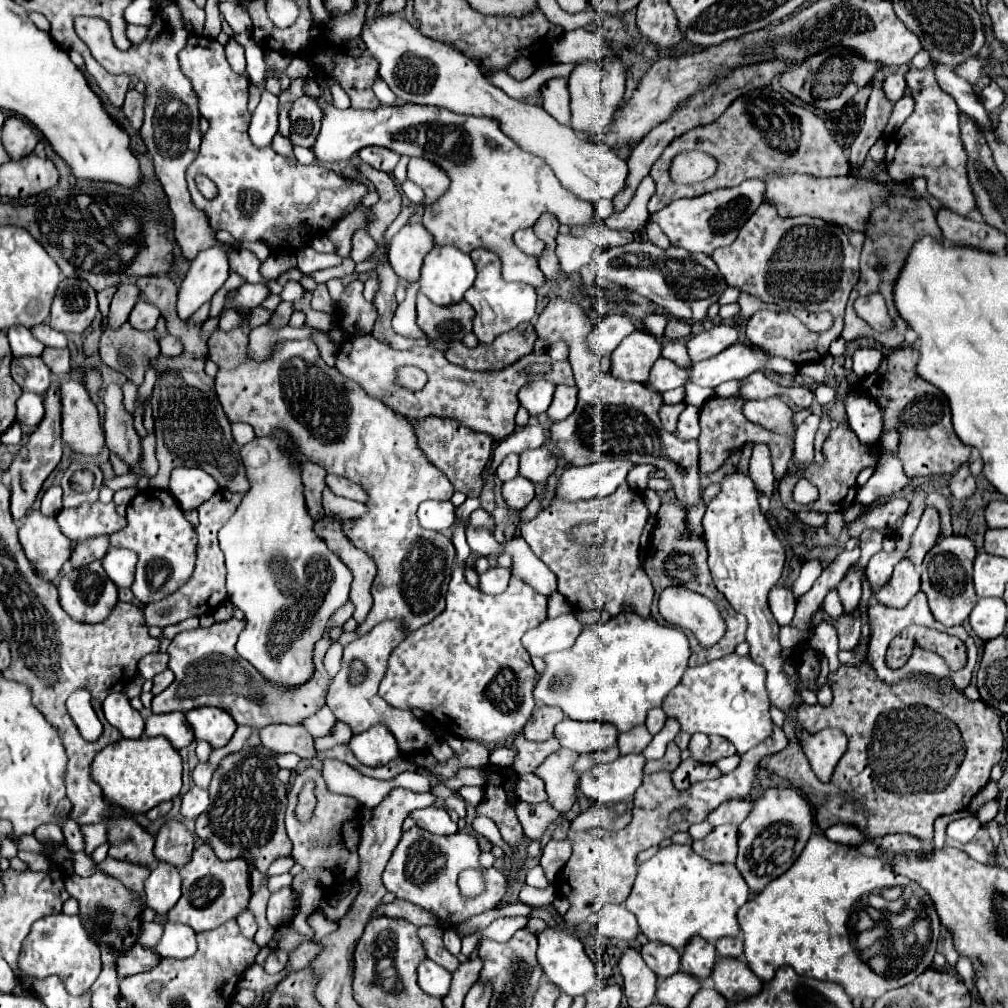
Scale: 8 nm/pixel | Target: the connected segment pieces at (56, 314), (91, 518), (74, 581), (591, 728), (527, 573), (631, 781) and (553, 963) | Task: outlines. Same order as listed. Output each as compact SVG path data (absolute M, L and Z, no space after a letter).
M65 278L51 306L49 324L59 332L81 334L97 314L97 298L91 284L83 278Z
M81 504L71 510L61 510L57 514L57 524L61 526L63 534L71 540L71 546L85 542L97 536L109 536L125 528L125 518L117 516L115 504Z
M93 562L85 568L73 568L71 572L67 572L61 578L59 584L59 602L63 606L63 610L79 622L101 622L109 616L109 612L113 610L113 606L119 602L117 600L117 586L109 580L109 576L105 576L105 570L101 566L101 562Z
M565 718L561 724L557 724L555 736L559 738L561 746L585 754L615 746L619 730L609 722L575 722Z
M515 538L503 546L511 556L511 574L527 582L543 596L551 596L557 590L557 576L529 550L523 538Z
M625 754L611 764L595 764L581 774L579 788L585 796L601 804L629 802L643 782L643 754Z
M547 928L539 934L539 948L537 948L537 960L539 966L543 968L545 976L557 984L563 992L567 992L569 996L579 996L579 994L587 994L589 990L593 990L597 986L597 968L591 962L591 958L585 954L583 944L579 942L577 936L573 936L567 930L555 930L555 928Z

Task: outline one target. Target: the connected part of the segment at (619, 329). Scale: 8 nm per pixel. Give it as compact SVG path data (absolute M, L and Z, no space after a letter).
M619 314L605 316L601 324L589 334L587 346L599 358L611 356L611 352L619 346L619 342L633 330L635 326L627 316L619 316Z

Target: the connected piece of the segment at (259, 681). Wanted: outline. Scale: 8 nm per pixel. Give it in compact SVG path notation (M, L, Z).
M231 618L227 622L215 622L211 628L195 628L177 634L169 644L169 668L175 674L175 680L167 690L153 698L153 714L165 712L187 712L201 706L217 706L227 710L237 724L263 728L267 724L285 722L297 724L325 706L325 692L329 688L329 676L323 668L323 656L331 646L329 636L323 636L313 648L313 676L297 686L279 686L269 684L253 664L243 660L237 650L235 642L241 630L245 628L245 620Z

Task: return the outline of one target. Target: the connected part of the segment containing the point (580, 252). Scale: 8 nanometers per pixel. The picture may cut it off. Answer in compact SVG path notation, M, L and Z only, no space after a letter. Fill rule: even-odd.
M557 234L557 258L561 270L567 274L577 274L583 264L593 260L597 246L587 238L575 238L569 234Z

